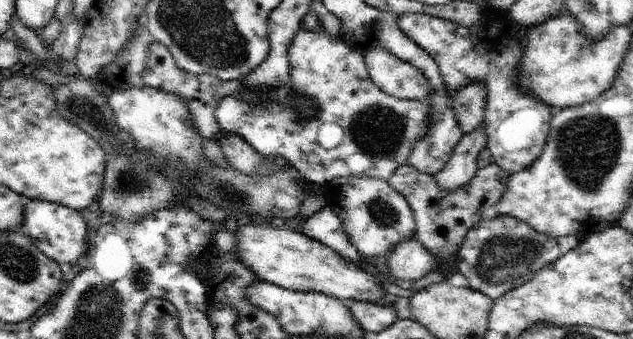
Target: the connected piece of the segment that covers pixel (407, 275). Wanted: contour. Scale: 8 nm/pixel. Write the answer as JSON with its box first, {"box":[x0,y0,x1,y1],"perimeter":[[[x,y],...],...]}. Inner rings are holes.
{"box":[386,238,437,281],"perimeter":[[[417,238],[397,243],[386,256],[389,273],[403,281],[417,281],[437,268],[437,257],[433,257]]]}

